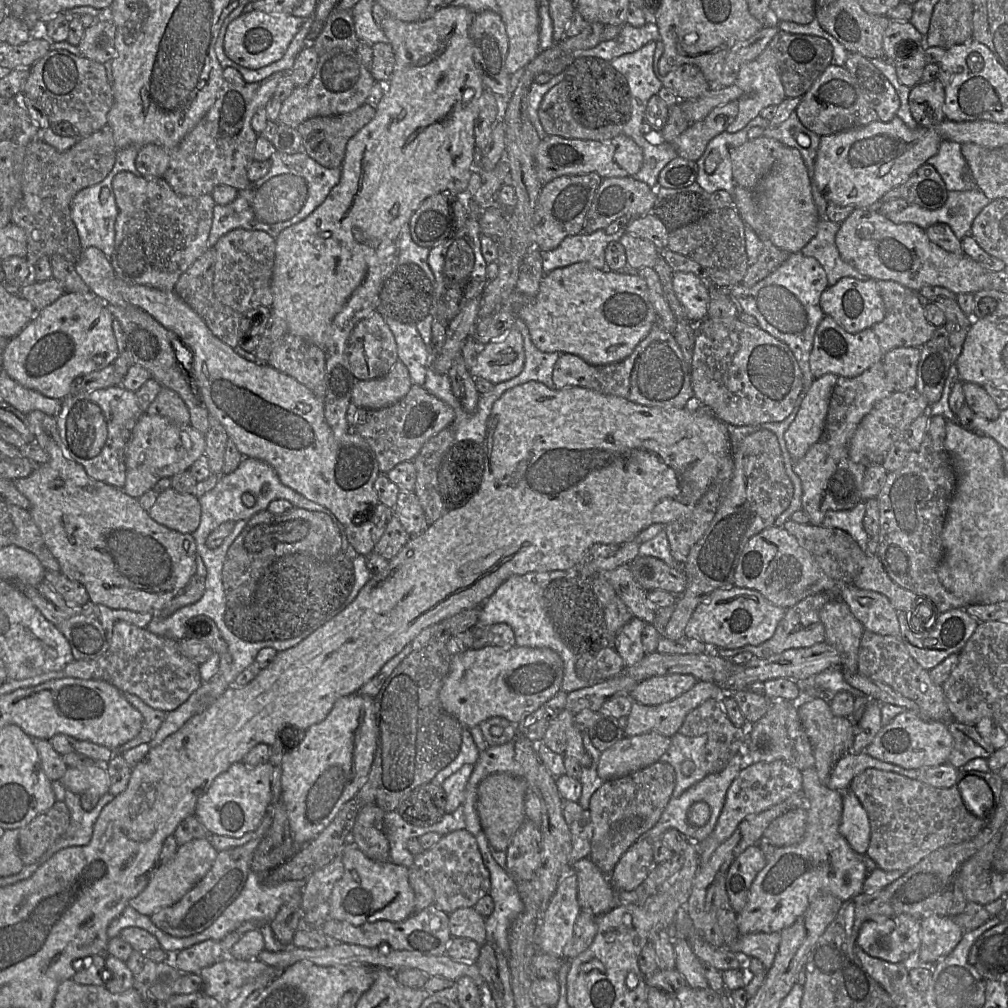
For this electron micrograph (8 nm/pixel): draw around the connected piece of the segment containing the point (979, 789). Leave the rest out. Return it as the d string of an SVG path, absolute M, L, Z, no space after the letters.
M959 776L956 783L966 808L973 815L983 818L993 805L994 795L989 785L979 777Z

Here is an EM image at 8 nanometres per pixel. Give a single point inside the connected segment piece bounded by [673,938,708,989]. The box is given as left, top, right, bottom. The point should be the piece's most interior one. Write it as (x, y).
(687, 964)

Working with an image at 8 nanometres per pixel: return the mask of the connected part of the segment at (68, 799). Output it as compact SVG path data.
M65 789L64 802L70 812L70 824L65 834L57 839L43 854L41 866L59 849L87 845L92 838L94 824L101 810L113 798L114 796L107 792L99 798L97 805L91 811L85 811L81 806L80 796Z

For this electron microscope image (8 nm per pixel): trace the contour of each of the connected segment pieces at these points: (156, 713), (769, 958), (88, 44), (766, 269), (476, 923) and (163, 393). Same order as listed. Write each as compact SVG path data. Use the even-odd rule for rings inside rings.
M123 692L122 694L126 700L142 714L143 725L136 737L119 746L115 750L112 750L113 755L122 754L128 749L133 748L141 743L149 743L155 736L157 730L166 717L166 712L152 708L139 697L127 692Z
M750 933L739 935L734 944L728 949L742 957L758 959L768 971L778 951L781 933Z
M96 20L84 30L77 46L81 55L89 60L104 64L115 56L116 27L112 20Z
M768 240L762 242L763 248L757 262L748 267L741 282L746 287L752 287L769 276L791 255L791 253L776 247Z
M473 907L460 908L450 913L449 930L455 938L470 939L479 945L487 942L485 918Z
M164 386L146 412L165 417L178 424L190 424L190 413L182 398L174 390Z

